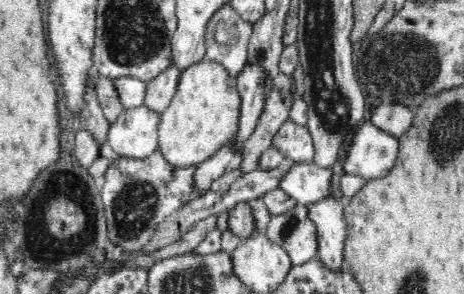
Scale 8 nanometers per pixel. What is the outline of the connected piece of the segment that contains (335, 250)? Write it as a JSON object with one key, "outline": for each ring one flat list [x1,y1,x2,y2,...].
{"outline":[[330,194,306,206,310,221,316,226,319,243,318,257,332,271,344,266,344,242,347,223,344,215,345,201,335,200]]}

